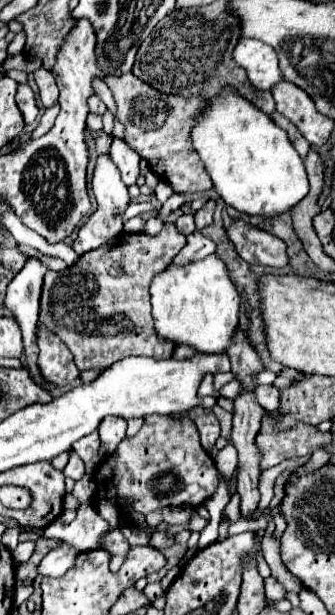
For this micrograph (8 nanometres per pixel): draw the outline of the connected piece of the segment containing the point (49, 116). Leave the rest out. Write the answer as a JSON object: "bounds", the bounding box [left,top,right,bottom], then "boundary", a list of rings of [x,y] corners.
{"bounds":[31,105,59,141],"boundary":[[[53,105],[53,107],[49,107],[49,109],[43,113],[43,117],[41,117],[41,121],[39,121],[37,129],[31,133],[31,141],[33,141],[33,139],[37,139],[37,137],[41,137],[41,135],[45,135],[45,133],[53,127],[57,113],[59,113],[59,105]]]}

